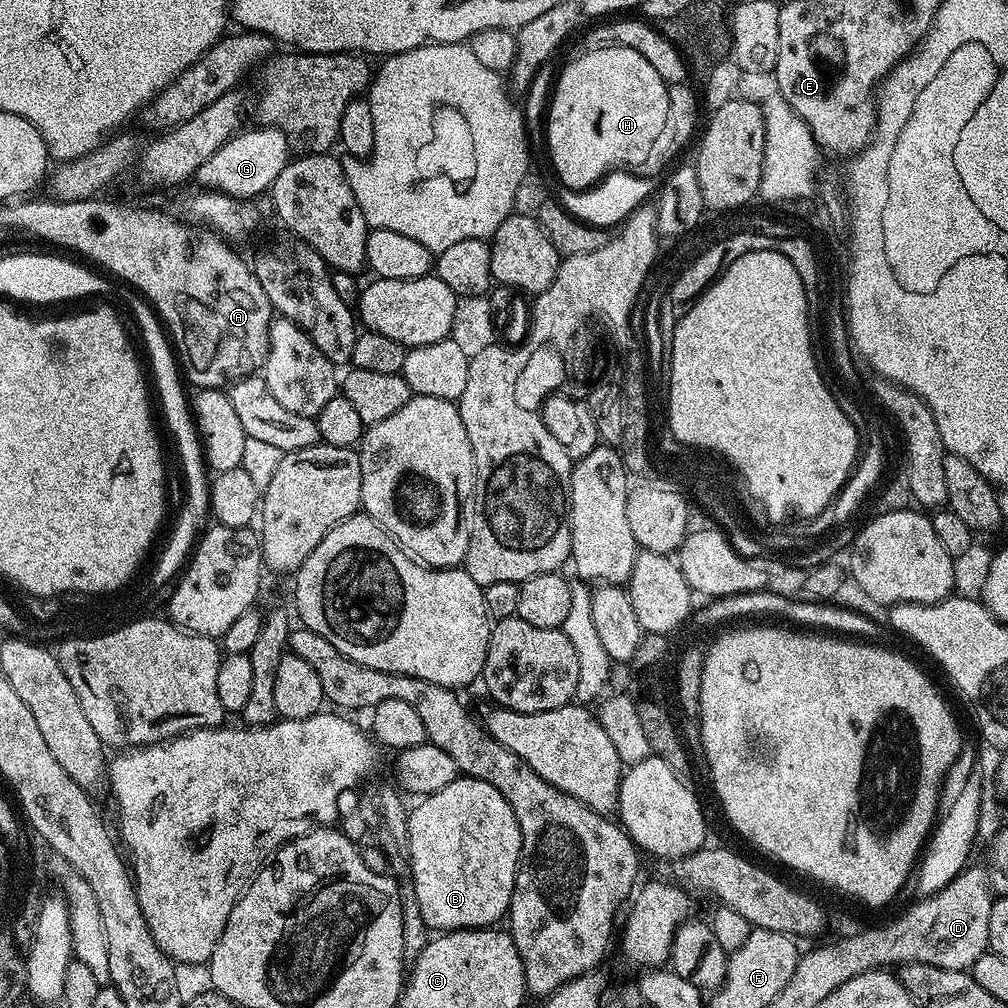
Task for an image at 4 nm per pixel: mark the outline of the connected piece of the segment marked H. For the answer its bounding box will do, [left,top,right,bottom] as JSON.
[546,48,668,184]

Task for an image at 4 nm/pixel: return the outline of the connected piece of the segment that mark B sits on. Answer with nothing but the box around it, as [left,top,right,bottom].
[408,775,522,933]

